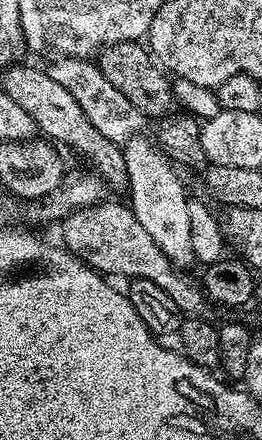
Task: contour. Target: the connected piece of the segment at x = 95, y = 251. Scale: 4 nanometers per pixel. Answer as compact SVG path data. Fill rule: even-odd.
M105 201L96 203L93 207L81 207L66 216L62 221L64 227L63 246L83 259L89 267L99 271L105 277L112 275L125 275L125 280L149 279L158 285L158 289L166 289L166 293L178 305L181 313L188 317L196 317L206 304L206 296L201 284L196 283L188 276L181 274L173 267L171 259L158 245L154 243L154 237L142 229L138 217L134 217L131 206L127 202L112 203Z

